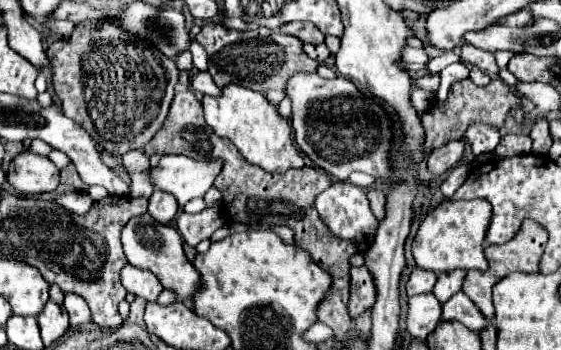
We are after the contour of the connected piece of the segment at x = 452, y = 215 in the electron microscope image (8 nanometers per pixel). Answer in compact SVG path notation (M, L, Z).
M444 200L420 224L412 246L416 264L436 274L456 268L486 270L488 262L484 258L484 238L490 226L490 218L492 206L488 200Z

